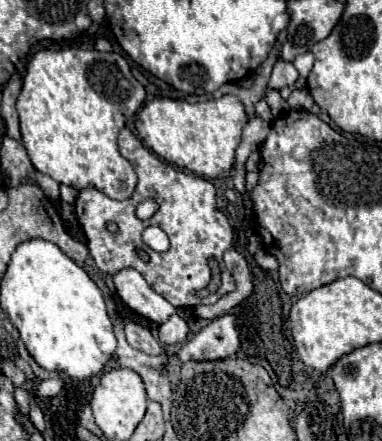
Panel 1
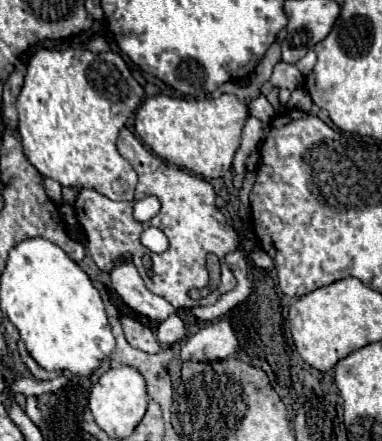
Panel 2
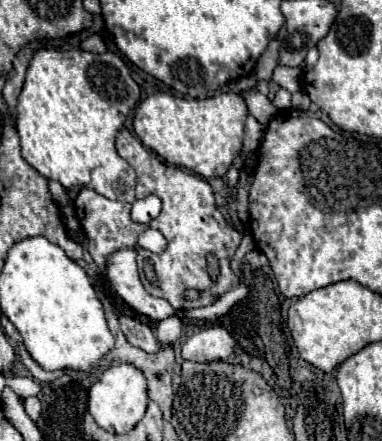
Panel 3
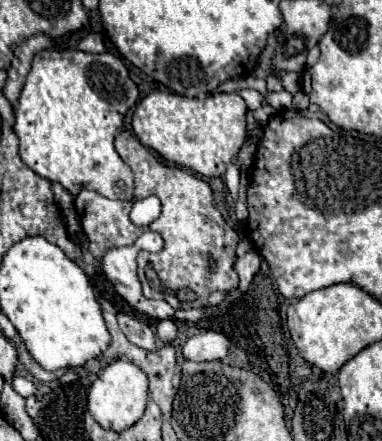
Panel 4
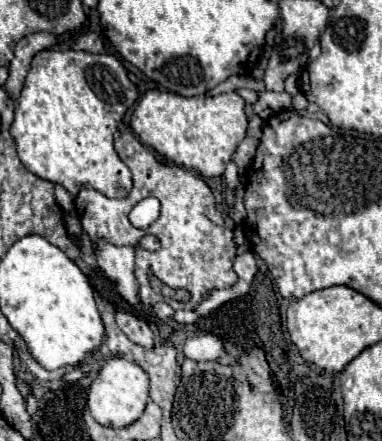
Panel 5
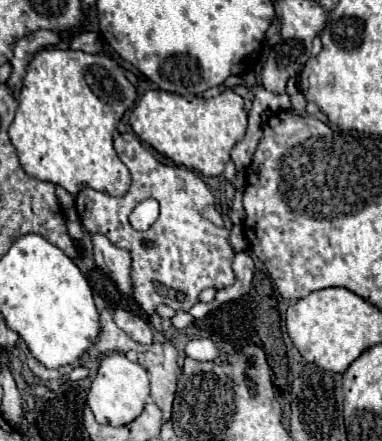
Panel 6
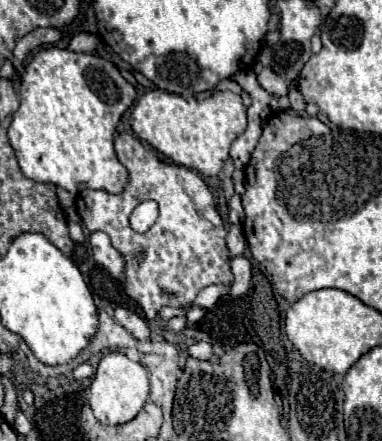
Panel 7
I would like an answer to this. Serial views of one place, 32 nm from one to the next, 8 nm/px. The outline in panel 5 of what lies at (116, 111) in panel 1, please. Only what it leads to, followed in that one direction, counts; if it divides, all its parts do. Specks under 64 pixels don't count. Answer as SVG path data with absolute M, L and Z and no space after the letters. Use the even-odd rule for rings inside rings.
M42 50L32 58L22 94L18 98L16 118L10 134L18 148L18 158L34 176L64 186L72 196L82 188L94 188L110 198L124 198L132 188L128 166L118 158L112 140L126 110L136 102L138 90L128 80L124 66L110 54L88 54L76 50Z

